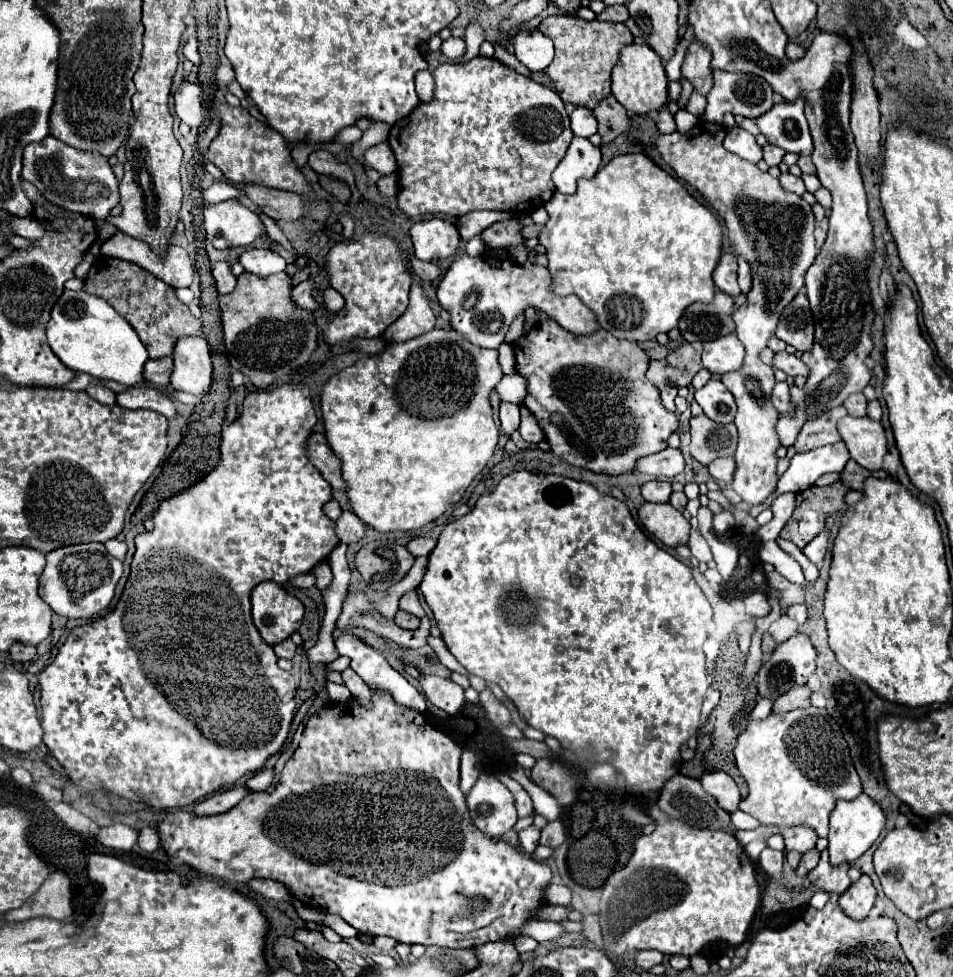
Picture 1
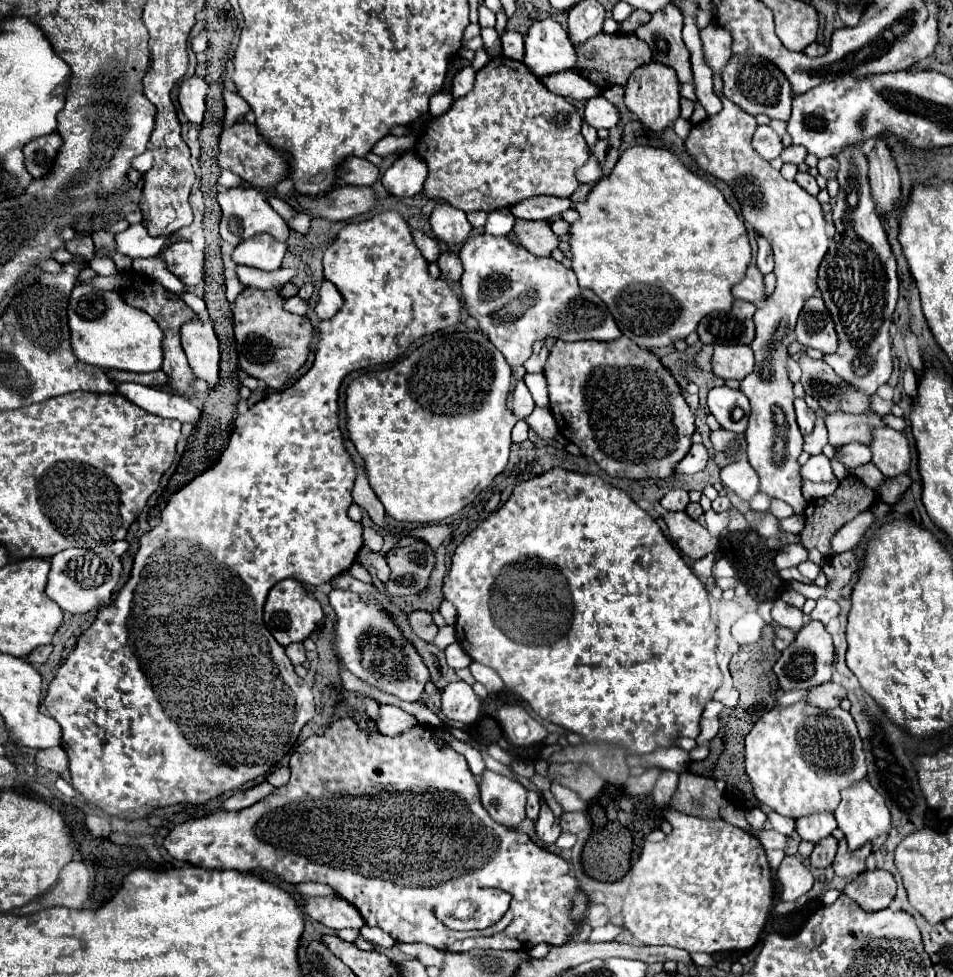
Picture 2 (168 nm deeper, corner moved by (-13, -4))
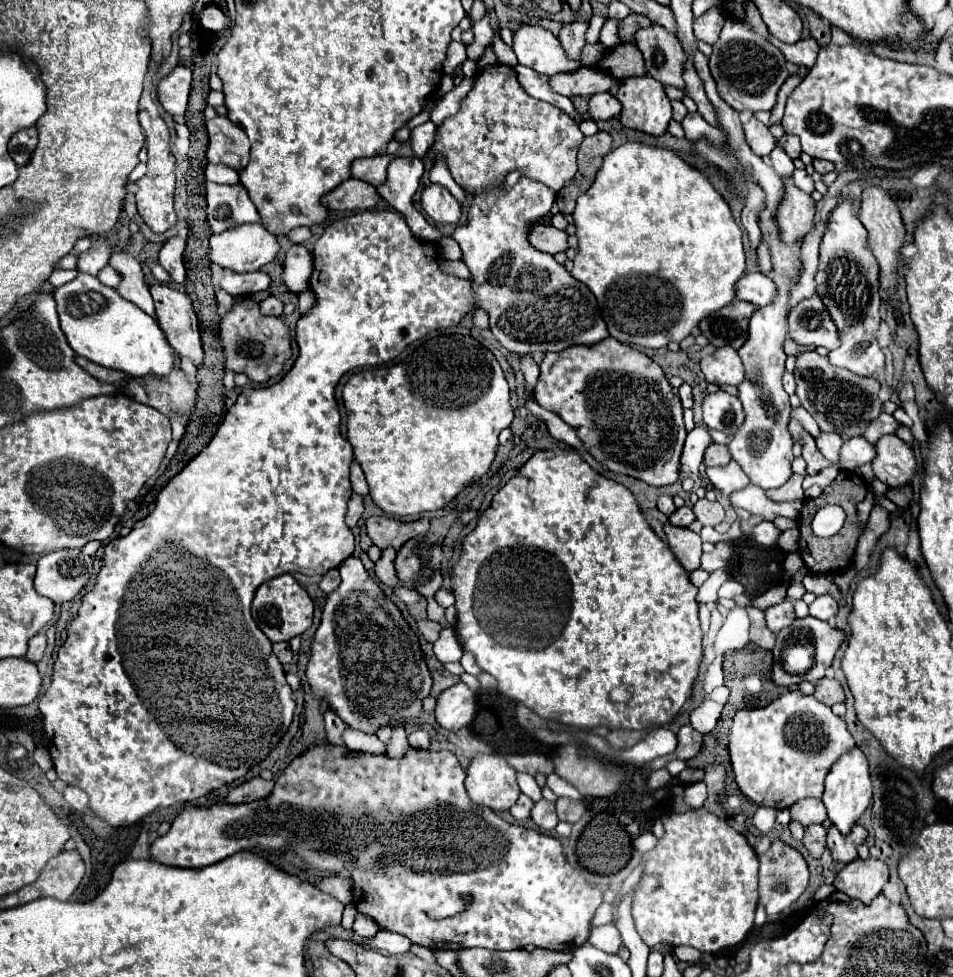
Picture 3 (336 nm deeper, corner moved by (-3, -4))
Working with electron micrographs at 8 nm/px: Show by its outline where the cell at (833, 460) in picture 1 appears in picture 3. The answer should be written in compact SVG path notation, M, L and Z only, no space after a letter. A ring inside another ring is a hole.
M856 436L844 442L842 450L840 450L840 466L844 470L856 470L858 466L872 462L876 456L876 448L874 444L870 444L866 438Z

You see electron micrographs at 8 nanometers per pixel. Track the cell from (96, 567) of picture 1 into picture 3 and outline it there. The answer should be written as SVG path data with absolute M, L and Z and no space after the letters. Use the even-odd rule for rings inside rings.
M56 550L44 554L38 560L38 572L34 588L52 598L56 604L64 604L76 598L76 594L90 582L92 558L76 550Z

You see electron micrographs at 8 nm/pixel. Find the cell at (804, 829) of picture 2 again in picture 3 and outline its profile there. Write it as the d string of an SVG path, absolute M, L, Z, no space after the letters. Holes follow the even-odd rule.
M804 798L790 806L792 820L798 820L802 826L808 824L822 824L826 820L826 808L824 802L818 798Z

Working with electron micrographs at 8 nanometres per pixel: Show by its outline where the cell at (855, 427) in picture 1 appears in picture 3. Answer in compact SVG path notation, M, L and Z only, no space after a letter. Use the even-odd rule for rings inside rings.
M884 436L876 444L876 452L878 454L872 462L872 468L876 478L886 486L898 488L908 484L916 476L916 456L912 448L898 436Z

